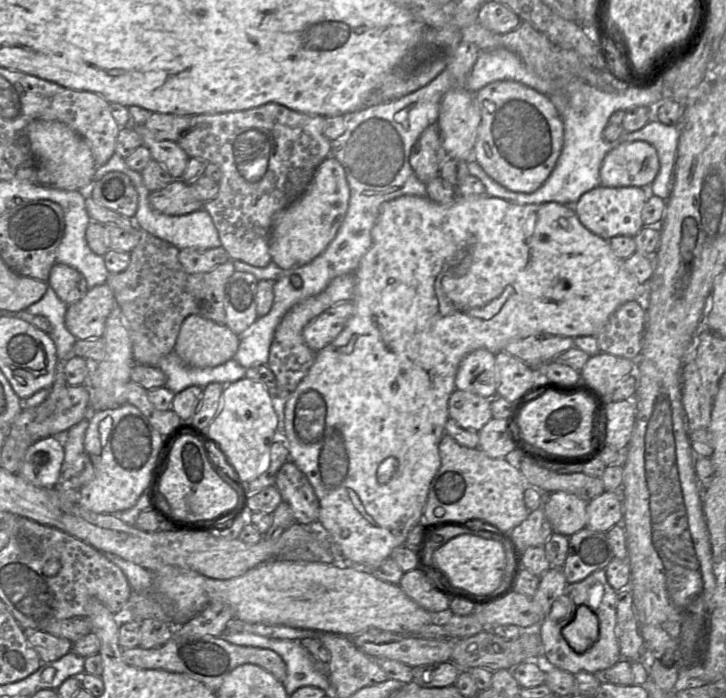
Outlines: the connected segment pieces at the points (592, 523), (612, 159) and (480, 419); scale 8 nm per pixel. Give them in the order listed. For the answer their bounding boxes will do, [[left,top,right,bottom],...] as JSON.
[[587,491,623,532],[600,141,660,187],[448,389,493,431]]

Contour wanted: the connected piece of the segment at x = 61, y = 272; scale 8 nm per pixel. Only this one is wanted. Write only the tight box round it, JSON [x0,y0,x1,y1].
[47,261,88,305]

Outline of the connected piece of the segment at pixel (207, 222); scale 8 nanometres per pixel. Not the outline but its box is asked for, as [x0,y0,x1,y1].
[93,153,221,250]

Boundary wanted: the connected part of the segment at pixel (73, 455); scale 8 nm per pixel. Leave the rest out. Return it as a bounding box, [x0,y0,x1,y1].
[53,418,88,478]

